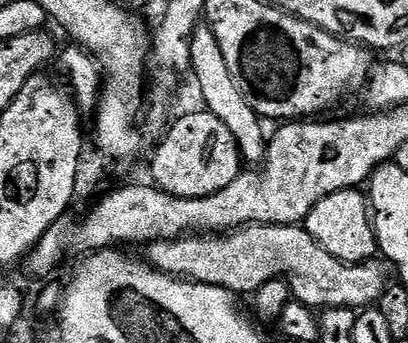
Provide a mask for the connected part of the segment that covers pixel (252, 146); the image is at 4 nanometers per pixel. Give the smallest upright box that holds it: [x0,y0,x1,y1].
[191,23,267,167]

